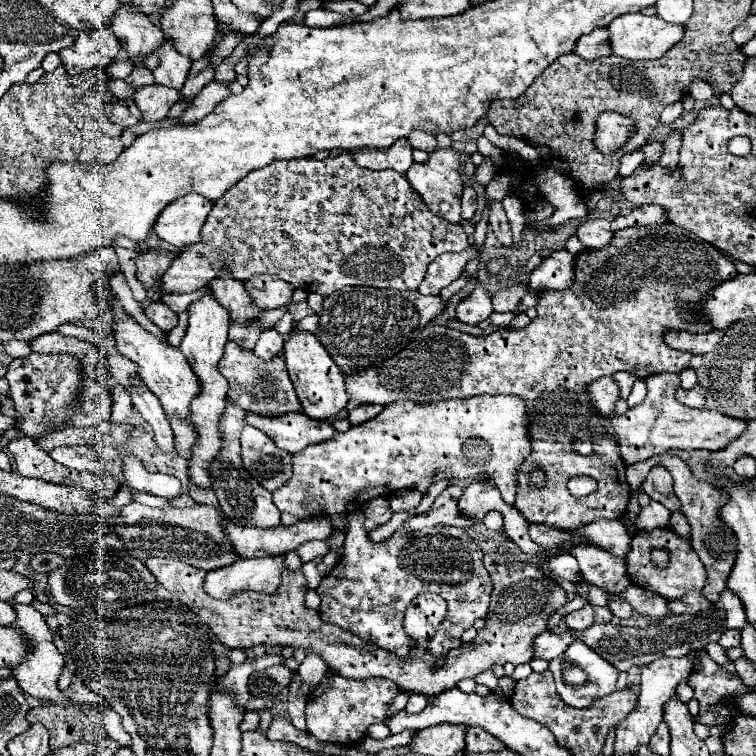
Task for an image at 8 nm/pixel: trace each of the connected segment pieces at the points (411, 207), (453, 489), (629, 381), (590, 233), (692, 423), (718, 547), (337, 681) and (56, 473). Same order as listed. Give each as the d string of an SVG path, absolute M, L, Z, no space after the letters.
M340 152L336 158L300 158L300 160L288 160L288 162L272 162L272 166L264 166L260 170L252 170L248 176L244 176L240 182L236 182L222 198L218 198L218 204L214 204L212 212L208 214L208 220L202 228L202 240L182 250L170 264L170 268L162 276L162 292L166 294L178 294L178 292L194 292L202 286L206 286L212 278L222 274L222 268L228 266L232 276L238 280L246 280L252 274L272 274L282 278L284 282L290 282L294 288L302 288L306 292L318 292L322 296L332 294L340 290L342 286L372 286L372 288L394 288L394 290L416 290L420 282L424 280L424 274L428 270L428 262L432 262L436 256L444 252L460 252L468 246L466 232L460 224L452 224L428 210L424 202L420 202L420 194L412 190L410 182L404 178L404 174L398 174L394 170L368 170L356 164L350 152Z
M448 486L430 506L428 512L424 514L416 514L410 516L404 522L406 530L424 530L424 528L432 528L432 526L442 526L442 524L450 524L450 526L462 526L468 528L472 526L472 522L468 518L462 518L456 510L456 500L462 494L462 486Z
M616 372L612 378L618 382L620 390L624 392L624 398L626 398L626 392L628 392L628 390L632 390L632 384L636 382L634 374L630 374L630 372Z
M590 218L584 220L578 230L576 230L578 238L582 240L582 244L586 248L604 248L610 238L612 238L612 230L610 230L610 220L608 218Z
M652 374L648 380L648 396L642 404L630 408L624 416L612 414L612 416L594 416L592 418L592 428L602 432L602 434L616 434L618 442L622 446L620 456L624 462L630 466L634 462L646 460L656 454L666 454L672 448L682 448L682 450L696 450L696 448L706 448L706 450L722 450L726 448L732 440L736 440L744 430L748 420L744 418L732 418L726 416L718 410L708 410L708 408L688 408L680 402L676 402L674 394L680 386L678 374Z
M674 456L674 466L670 466L670 470L674 476L674 494L678 496L678 500L682 504L682 512L692 526L692 548L696 550L698 558L702 560L702 564L706 566L706 572L708 572L708 580L706 580L706 586L702 588L702 592L720 594L726 590L726 578L732 570L732 562L736 556L736 538L732 538L732 530L728 530L728 526L724 526L724 522L720 522L720 518L716 518L716 510L720 510L720 506L726 502L728 496L724 494L724 490L698 480L690 472L688 464L676 456Z
M328 672L308 696L308 704L306 704L308 732L322 742L358 744L366 738L366 730L370 724L382 722L386 718L386 712L398 692L400 688L384 678L348 680Z
M22 436L14 438L8 444L8 450L14 456L16 470L22 476L28 478L42 478L46 482L54 484L70 484L70 486L82 486L84 490L96 490L100 488L100 478L92 472L80 472L72 470L64 464L58 464L52 460L52 456L42 450L32 438Z

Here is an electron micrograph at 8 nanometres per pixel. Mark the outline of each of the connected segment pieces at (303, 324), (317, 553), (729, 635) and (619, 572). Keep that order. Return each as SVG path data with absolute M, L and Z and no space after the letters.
M316 314L306 316L304 320L296 322L294 328L296 328L296 330L306 330L306 332L310 332L310 334L316 334L316 330L318 330L318 316L316 316Z
M310 540L310 542L306 542L304 546L300 546L296 550L296 554L302 558L302 562L310 562L310 560L322 558L328 552L330 552L330 548L328 548L326 540Z
M726 630L722 636L720 636L720 640L718 640L718 644L722 644L726 650L728 648L732 648L732 646L740 646L740 630Z
M576 544L570 554L576 556L582 578L602 590L614 592L614 584L630 584L624 558L612 556L610 552L590 544Z

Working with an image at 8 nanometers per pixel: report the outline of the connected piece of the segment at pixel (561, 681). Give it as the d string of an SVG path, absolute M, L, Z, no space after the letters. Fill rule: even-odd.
M572 642L564 654L550 660L548 670L554 674L554 682L556 682L556 690L558 690L560 698L576 708L590 706L594 700L604 698L606 694L614 692L618 674L620 674L610 662L606 662L602 656L598 656L594 650L590 650L584 642Z

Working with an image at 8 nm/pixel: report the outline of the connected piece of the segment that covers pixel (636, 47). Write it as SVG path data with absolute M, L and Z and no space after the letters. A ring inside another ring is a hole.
M640 12L618 16L616 20L612 20L608 24L612 54L620 56L620 58L628 58L628 60L660 58L666 50L670 50L682 38L682 30L684 30L684 26L672 26L672 24L668 24L656 16L644 16Z

